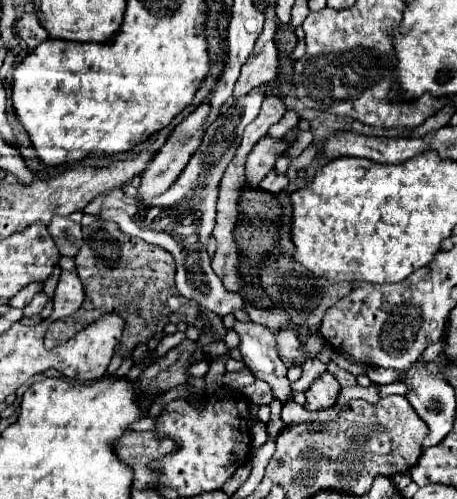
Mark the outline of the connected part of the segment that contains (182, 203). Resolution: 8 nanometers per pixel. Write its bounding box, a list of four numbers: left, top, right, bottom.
[84,90,264,316]

